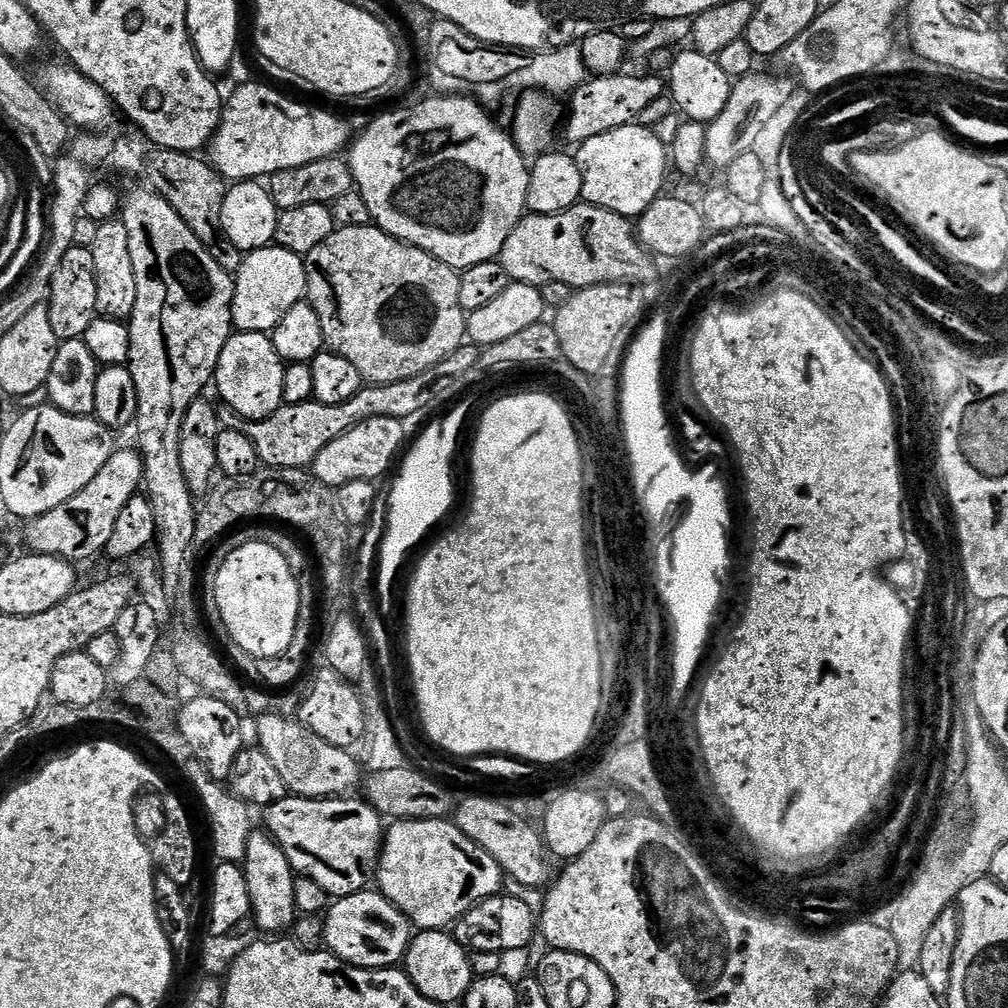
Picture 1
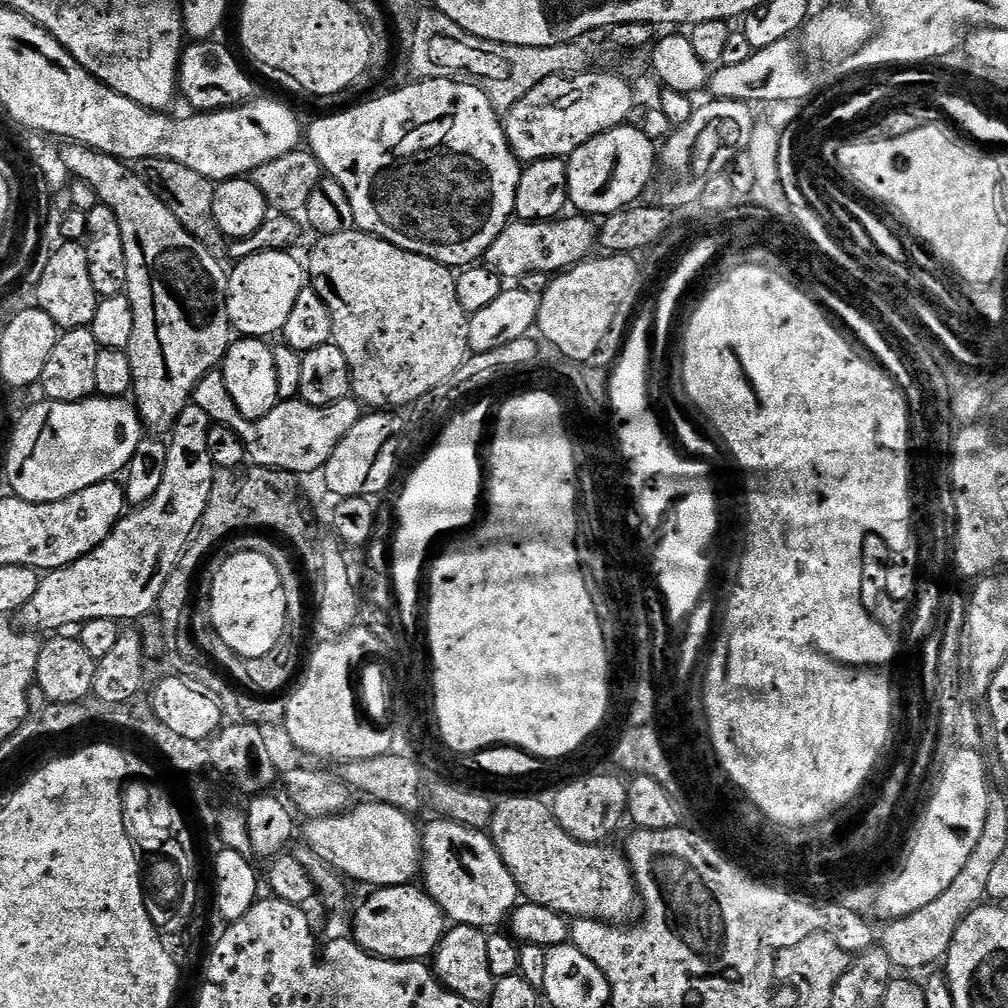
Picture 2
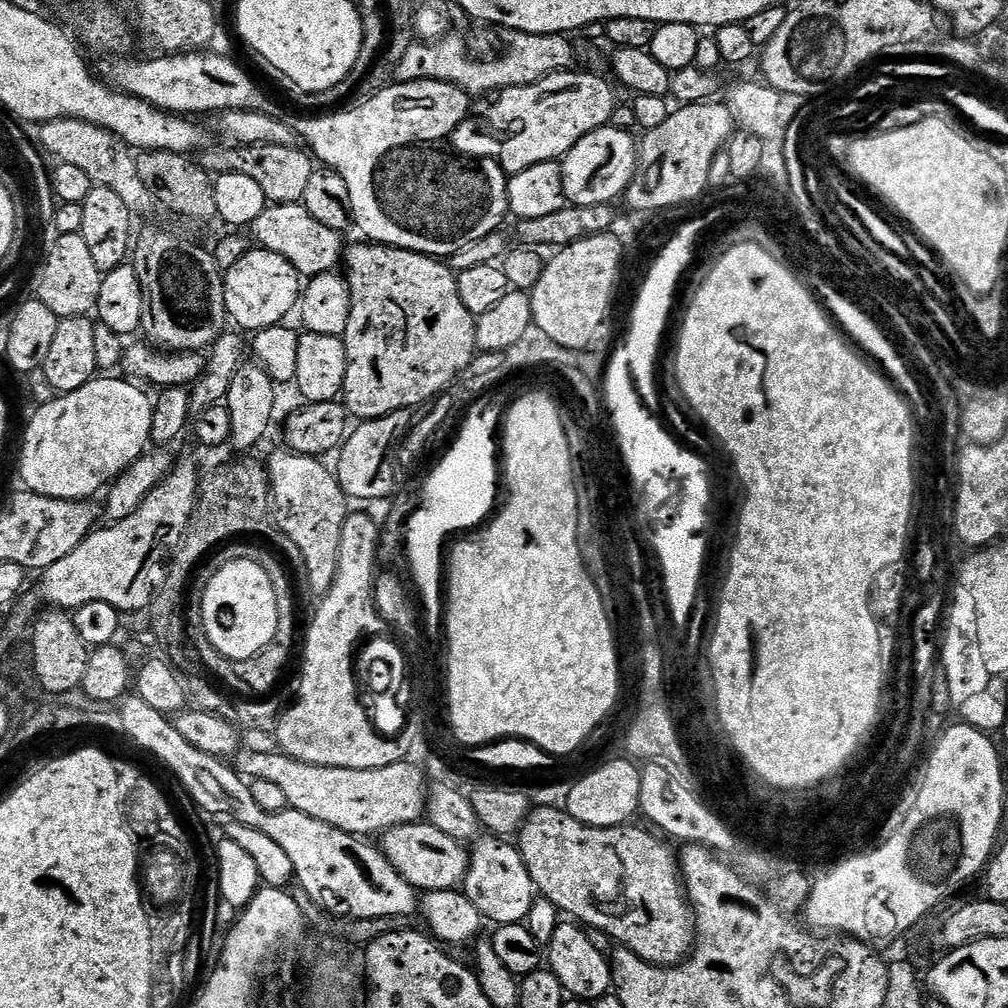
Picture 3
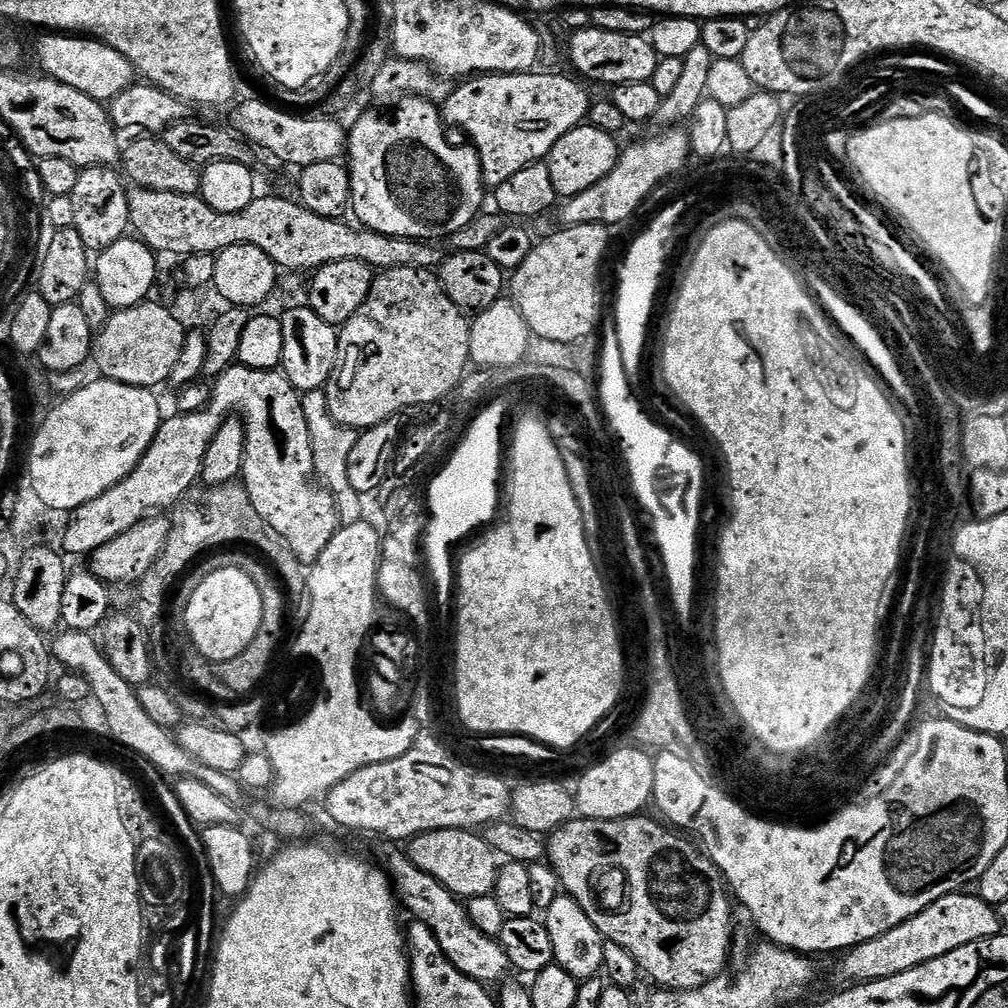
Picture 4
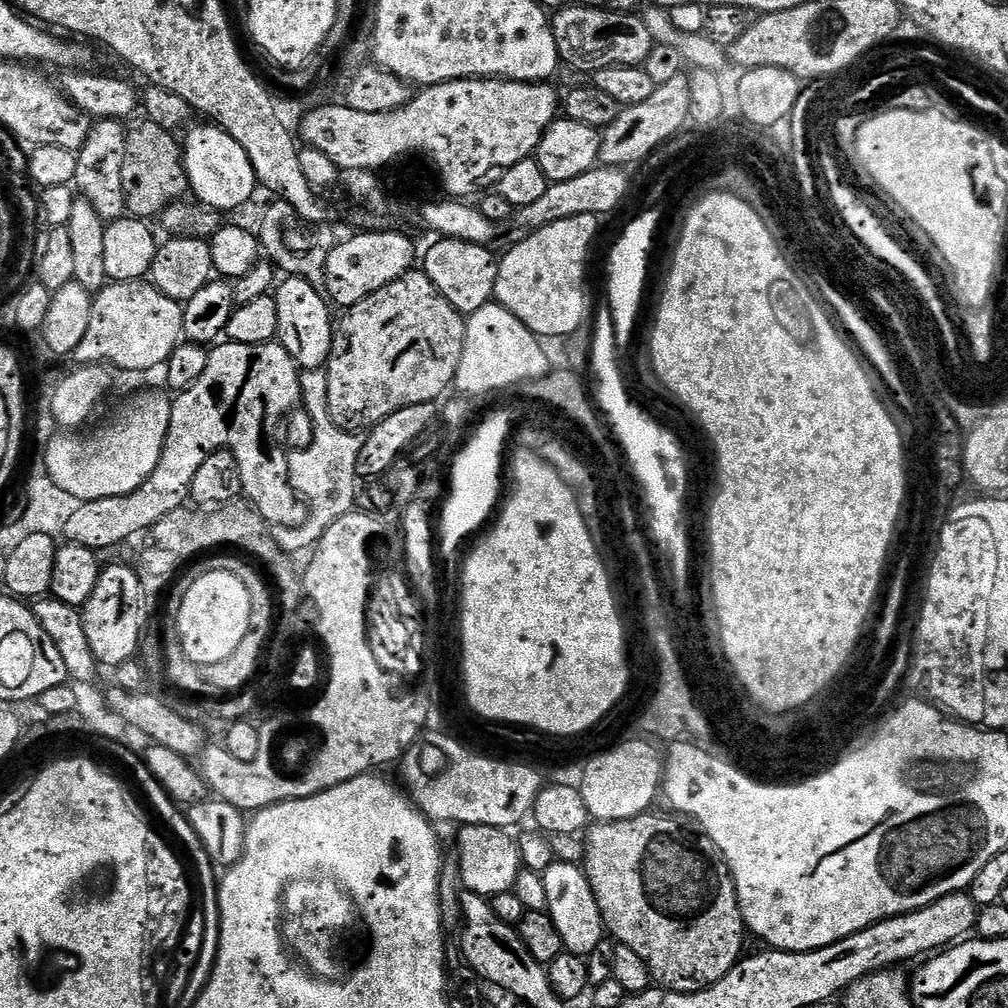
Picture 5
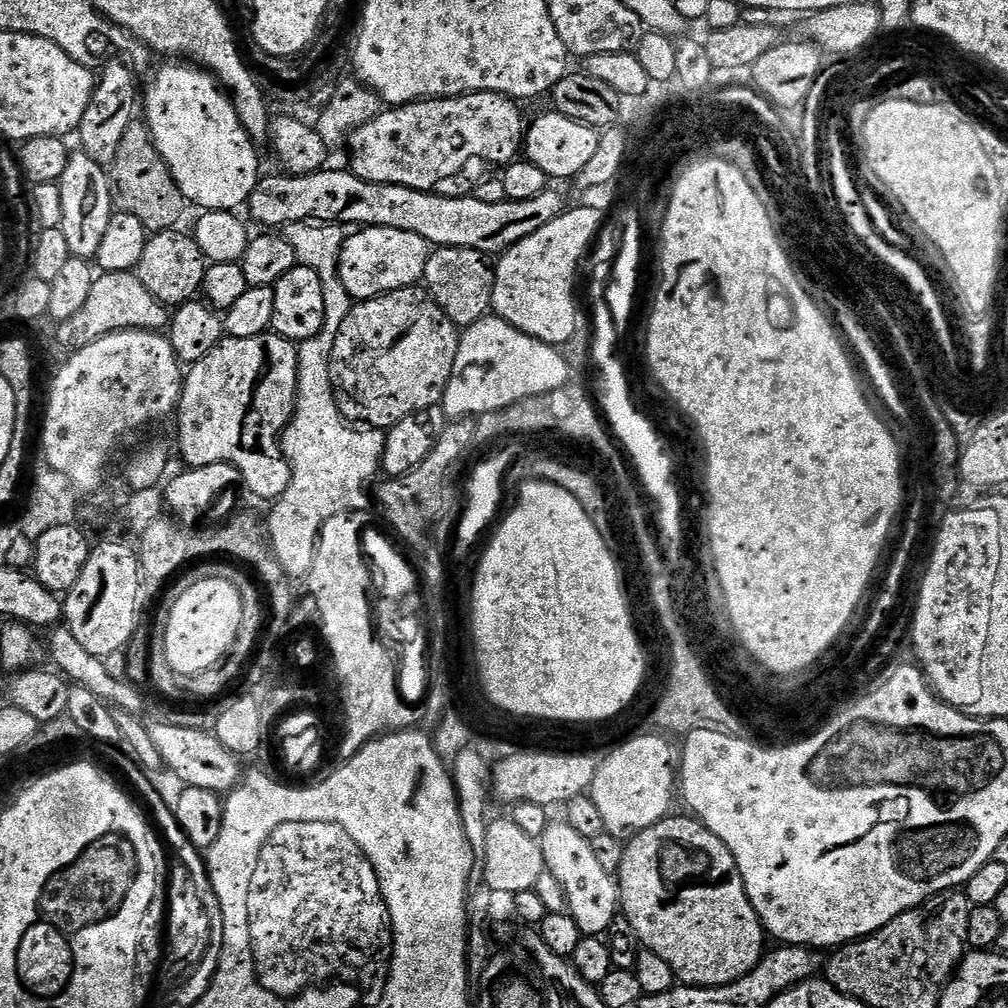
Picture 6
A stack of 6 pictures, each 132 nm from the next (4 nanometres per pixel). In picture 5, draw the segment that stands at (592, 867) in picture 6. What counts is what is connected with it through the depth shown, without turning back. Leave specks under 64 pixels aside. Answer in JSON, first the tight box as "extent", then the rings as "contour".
{"extent":[542,862,606,958],"contour":[[[557,862],[542,875],[546,886],[547,913],[554,922],[565,949],[585,958],[591,956],[599,944],[605,943],[606,929],[602,914],[598,910],[598,902],[594,898],[594,890],[590,890],[590,882],[583,867]]]}

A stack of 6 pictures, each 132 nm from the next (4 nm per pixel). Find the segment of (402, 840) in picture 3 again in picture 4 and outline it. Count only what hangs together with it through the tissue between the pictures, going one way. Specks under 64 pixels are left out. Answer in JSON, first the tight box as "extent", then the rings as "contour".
{"extent":[406,828,502,898],"contour":[[[462,828],[423,832],[412,837],[406,851],[418,870],[426,870],[426,874],[438,878],[438,882],[454,895],[461,898],[493,895],[502,864],[498,853],[484,841],[483,835]]]}

